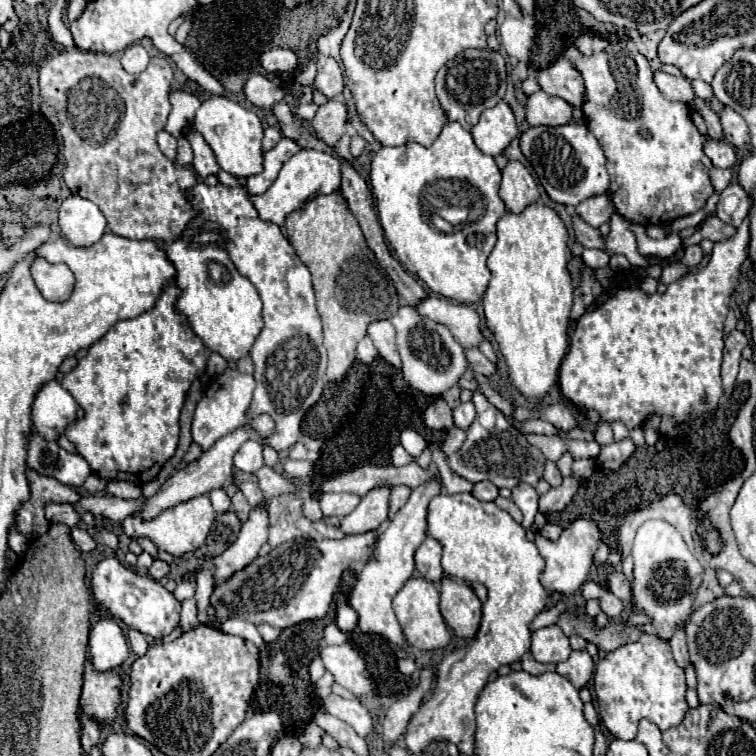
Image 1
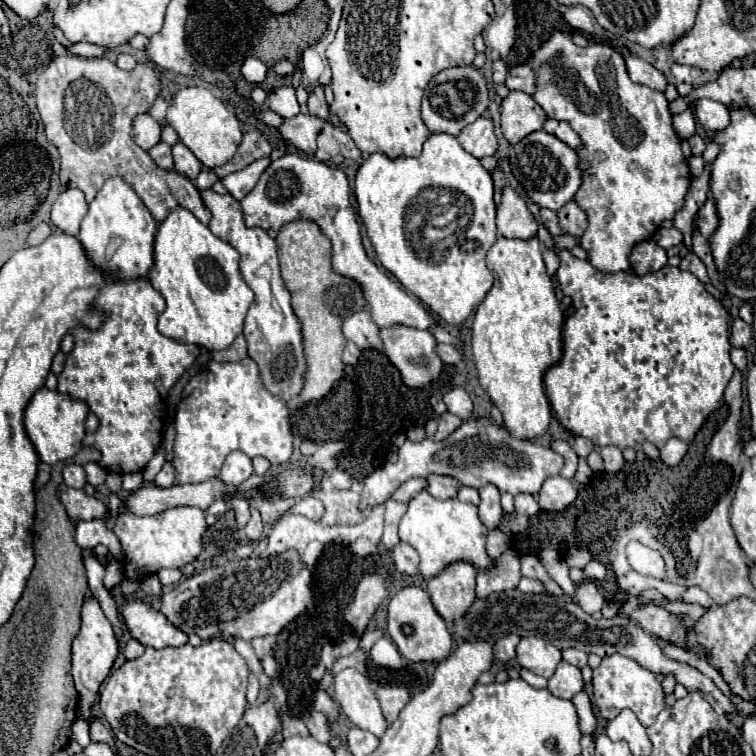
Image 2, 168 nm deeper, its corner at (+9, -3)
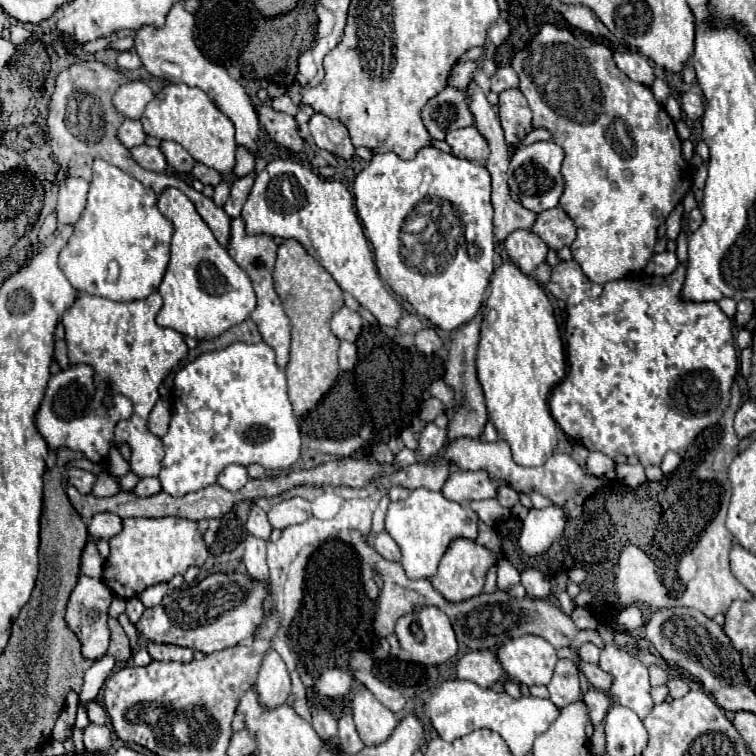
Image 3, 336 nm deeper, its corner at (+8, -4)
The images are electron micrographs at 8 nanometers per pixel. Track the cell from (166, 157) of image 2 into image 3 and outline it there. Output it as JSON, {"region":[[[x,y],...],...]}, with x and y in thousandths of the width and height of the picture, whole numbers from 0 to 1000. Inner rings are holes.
{"region":[[[180,193],[172,198],[175,201],[175,209],[193,225],[201,225],[201,228],[217,228],[222,214],[220,214],[220,206],[214,204],[212,196],[201,196],[201,193]]]}

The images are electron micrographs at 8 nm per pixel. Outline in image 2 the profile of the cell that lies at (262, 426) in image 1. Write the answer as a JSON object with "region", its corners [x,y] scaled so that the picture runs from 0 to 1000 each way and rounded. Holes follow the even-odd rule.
{"region":[[[324,472],[321,478],[311,480],[287,480],[276,478],[276,483],[253,499],[253,504],[242,512],[239,530],[234,536],[231,549],[231,583],[229,583],[229,607],[226,615],[231,618],[231,639],[271,639],[290,628],[298,604],[306,597],[321,597],[327,604],[351,604],[358,615],[372,615],[382,610],[388,599],[388,573],[382,565],[382,541],[369,522],[361,522],[351,515],[343,483]]]}

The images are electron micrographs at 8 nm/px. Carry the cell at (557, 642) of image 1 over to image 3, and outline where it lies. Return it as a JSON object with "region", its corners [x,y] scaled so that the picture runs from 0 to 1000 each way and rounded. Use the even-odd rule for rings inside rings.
{"region":[[[714,841],[672,847],[659,857],[659,868],[669,892],[696,907],[728,905],[733,881],[738,876],[733,854]]]}

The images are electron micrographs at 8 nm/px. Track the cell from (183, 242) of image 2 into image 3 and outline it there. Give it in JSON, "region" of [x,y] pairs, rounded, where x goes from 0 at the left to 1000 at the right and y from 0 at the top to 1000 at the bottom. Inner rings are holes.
{"region":[[[220,249],[212,257],[209,278],[228,294],[230,310],[225,347],[209,381],[217,405],[206,418],[206,429],[262,450],[288,447],[302,434],[323,426],[339,407],[339,389],[331,368],[288,323],[257,270],[235,249]]]}

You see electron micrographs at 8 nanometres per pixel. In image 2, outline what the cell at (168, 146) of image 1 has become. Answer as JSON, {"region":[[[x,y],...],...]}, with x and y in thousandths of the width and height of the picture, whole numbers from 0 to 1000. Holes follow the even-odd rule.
{"region":[[[184,149],[176,157],[176,187],[187,197],[197,200],[202,192],[208,192],[210,179],[213,179],[213,165],[197,149]]]}

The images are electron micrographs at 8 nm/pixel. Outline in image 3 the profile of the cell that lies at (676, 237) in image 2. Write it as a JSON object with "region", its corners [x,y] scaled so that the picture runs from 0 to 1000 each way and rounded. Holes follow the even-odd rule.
{"region":[[[892,278],[892,283],[886,283],[881,291],[881,312],[886,317],[894,317],[897,310],[899,310],[899,278]]]}

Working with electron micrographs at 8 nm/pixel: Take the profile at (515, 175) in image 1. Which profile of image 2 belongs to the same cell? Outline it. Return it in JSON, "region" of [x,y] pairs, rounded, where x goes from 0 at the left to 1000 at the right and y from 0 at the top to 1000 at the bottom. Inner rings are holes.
{"region":[[[668,247],[657,276],[657,306],[671,316],[705,316],[713,298],[681,250]]]}

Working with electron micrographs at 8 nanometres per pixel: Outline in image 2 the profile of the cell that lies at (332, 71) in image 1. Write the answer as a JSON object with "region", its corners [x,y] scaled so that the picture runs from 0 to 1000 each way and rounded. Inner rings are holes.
{"region":[[[414,118],[414,123],[409,126],[409,134],[406,134],[406,142],[409,142],[409,149],[422,155],[422,157],[433,157],[435,155],[435,144],[433,144],[433,134],[427,128],[427,118]]]}

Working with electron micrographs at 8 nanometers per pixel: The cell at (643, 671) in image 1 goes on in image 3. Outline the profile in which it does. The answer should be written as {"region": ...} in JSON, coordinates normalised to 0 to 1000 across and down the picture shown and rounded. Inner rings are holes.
{"region":[[[796,828],[791,831],[799,847],[804,847],[802,857],[794,862],[794,884],[810,894],[810,907],[804,913],[804,921],[833,939],[844,944],[847,952],[852,952],[860,939],[865,937],[862,921],[860,921],[860,897],[852,878],[847,878],[841,870],[828,865],[825,860],[815,857],[810,852],[810,831]]]}

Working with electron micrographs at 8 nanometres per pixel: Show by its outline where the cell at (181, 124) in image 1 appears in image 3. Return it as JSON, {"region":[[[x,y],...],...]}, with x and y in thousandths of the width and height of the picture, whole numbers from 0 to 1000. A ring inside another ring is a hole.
{"region":[[[169,108],[159,114],[151,127],[153,146],[161,148],[167,156],[185,156],[193,138],[204,130],[204,122],[190,108]]]}

